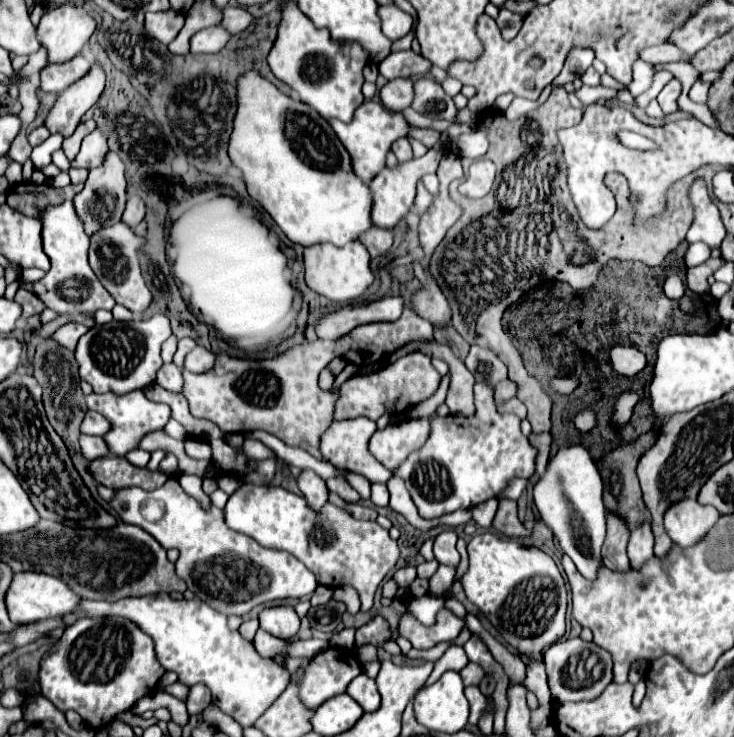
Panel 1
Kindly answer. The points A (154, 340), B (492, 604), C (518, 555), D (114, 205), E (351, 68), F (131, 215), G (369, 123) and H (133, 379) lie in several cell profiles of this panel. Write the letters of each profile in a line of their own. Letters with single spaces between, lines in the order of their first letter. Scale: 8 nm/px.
A H
B C
D
E
F
G

